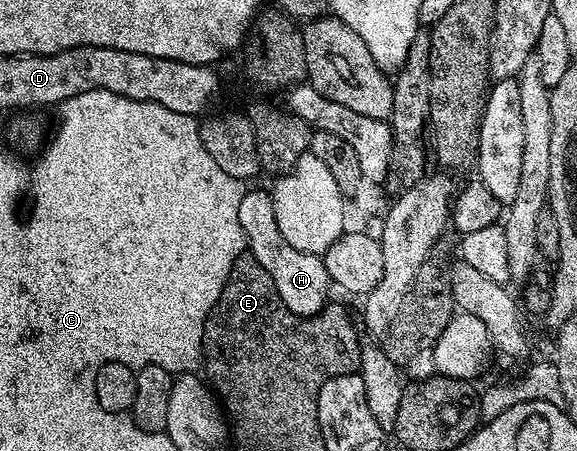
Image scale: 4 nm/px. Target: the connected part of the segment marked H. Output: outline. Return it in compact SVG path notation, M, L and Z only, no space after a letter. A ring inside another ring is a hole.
M246 189L243 200L239 200L239 224L247 239L248 253L253 254L255 260L263 264L263 268L267 268L267 276L271 276L286 308L299 316L319 313L331 298L331 283L325 259L315 254L299 252L299 248L291 248L291 244L283 240L283 232L279 232L279 224L275 224L273 195L268 189Z

